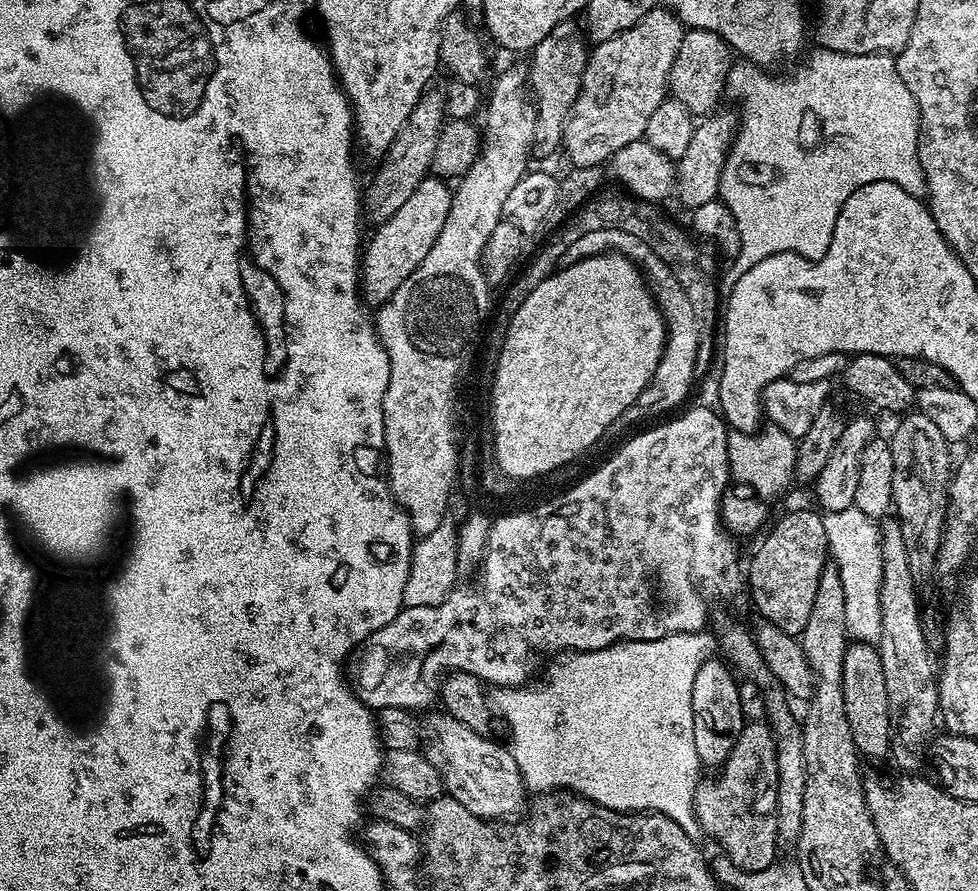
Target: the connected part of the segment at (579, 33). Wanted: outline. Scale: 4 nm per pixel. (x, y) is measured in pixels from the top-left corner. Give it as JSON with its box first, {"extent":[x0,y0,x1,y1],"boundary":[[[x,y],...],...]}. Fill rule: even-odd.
{"extent":[530,19,590,152],"boundary":[[[575,19],[563,20],[538,46],[530,53],[530,80],[534,85],[534,103],[536,109],[536,138],[535,147],[544,152],[559,149],[564,135],[564,124],[580,93],[584,71],[590,55],[585,33]],[[585,44],[585,45],[584,45]],[[536,84],[536,88],[535,88]]]}

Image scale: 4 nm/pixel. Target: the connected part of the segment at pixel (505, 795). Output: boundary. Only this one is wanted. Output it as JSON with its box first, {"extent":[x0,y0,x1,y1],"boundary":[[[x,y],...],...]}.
{"extent":[426,715,526,822],"boundary":[[[439,715],[430,717],[428,726],[426,722],[426,755],[442,778],[445,793],[462,802],[470,814],[480,816],[483,820],[504,822],[515,817],[512,815],[520,807],[525,807],[526,789],[518,762],[514,762],[511,751],[505,745],[503,748],[495,744],[495,739],[470,730],[470,726],[450,715]]]}

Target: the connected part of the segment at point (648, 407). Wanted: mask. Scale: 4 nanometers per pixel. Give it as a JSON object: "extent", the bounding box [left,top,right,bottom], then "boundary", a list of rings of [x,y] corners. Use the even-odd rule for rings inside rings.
{"extent":[559,229,702,433],"boundary":[[[604,229],[585,234],[566,248],[559,263],[561,265],[576,264],[580,260],[599,256],[606,251],[618,252],[624,257],[635,260],[645,272],[647,286],[656,299],[656,304],[664,316],[665,327],[668,329],[667,338],[664,341],[663,356],[652,375],[652,382],[643,388],[642,394],[614,421],[611,431],[615,433],[646,416],[654,416],[674,407],[678,402],[685,400],[691,388],[693,391],[697,379],[696,362],[700,354],[702,329],[696,326],[689,299],[677,283],[670,268],[666,266],[662,258],[656,256],[648,248],[646,242],[634,238],[626,232],[620,232],[618,229]]]}

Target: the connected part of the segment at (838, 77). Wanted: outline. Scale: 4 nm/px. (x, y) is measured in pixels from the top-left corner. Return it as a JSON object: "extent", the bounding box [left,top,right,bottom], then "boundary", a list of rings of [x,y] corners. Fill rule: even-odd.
{"extent":[719,50,926,289],"boundary":[[[827,50],[817,51],[817,56],[812,56],[808,60],[808,65],[805,68],[797,70],[793,76],[771,76],[771,71],[765,70],[763,67],[757,66],[751,62],[736,62],[733,63],[730,74],[728,75],[728,86],[726,89],[727,95],[733,96],[734,99],[740,100],[740,112],[738,111],[738,127],[736,129],[736,139],[732,142],[732,147],[728,149],[728,157],[724,163],[722,170],[722,178],[720,179],[720,194],[719,199],[723,200],[724,204],[730,210],[730,214],[734,214],[734,222],[738,222],[738,234],[742,238],[742,246],[738,250],[738,254],[734,257],[736,268],[732,268],[728,273],[723,273],[722,284],[725,289],[732,289],[736,285],[736,279],[742,274],[746,274],[746,270],[750,270],[750,266],[754,266],[758,262],[762,262],[762,258],[770,258],[774,254],[782,254],[783,252],[793,252],[807,260],[821,260],[826,254],[826,250],[832,241],[834,234],[834,226],[838,222],[838,214],[842,210],[842,206],[846,202],[846,198],[850,198],[850,194],[854,194],[854,190],[858,190],[862,186],[866,186],[870,182],[894,182],[898,186],[902,186],[902,190],[906,190],[906,194],[911,196],[923,197],[926,189],[924,186],[924,171],[922,170],[922,162],[918,158],[918,142],[920,141],[920,111],[918,110],[918,102],[914,102],[914,94],[910,94],[910,86],[906,86],[906,82],[902,80],[902,74],[896,69],[895,59],[888,54],[877,54],[875,56],[855,56],[854,54],[842,54],[841,52],[830,52]]]}

